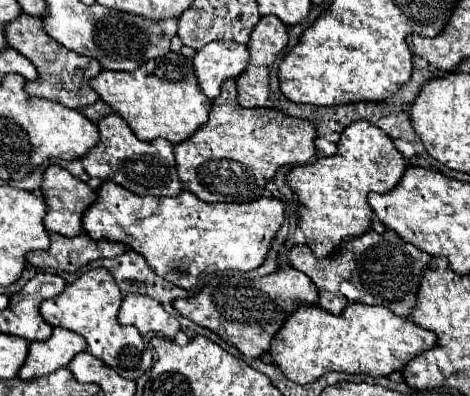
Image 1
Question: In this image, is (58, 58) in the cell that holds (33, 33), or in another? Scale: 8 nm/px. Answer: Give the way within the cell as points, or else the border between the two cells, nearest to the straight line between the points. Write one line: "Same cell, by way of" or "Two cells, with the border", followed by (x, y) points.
Same cell, by way of (44, 49)

